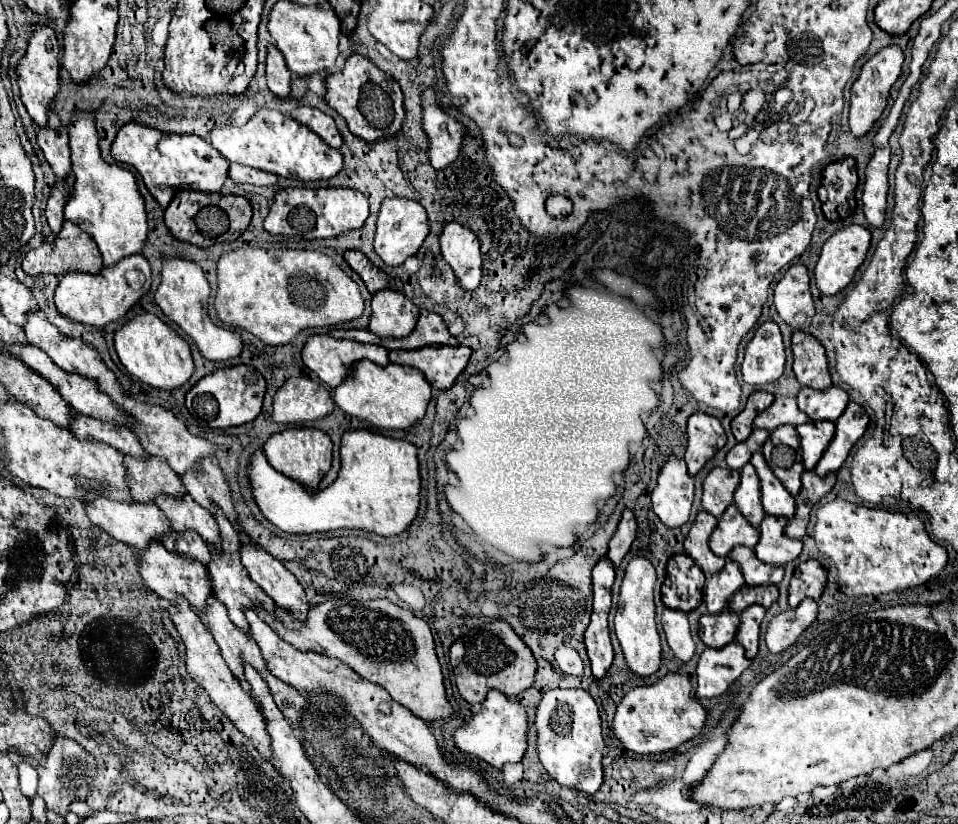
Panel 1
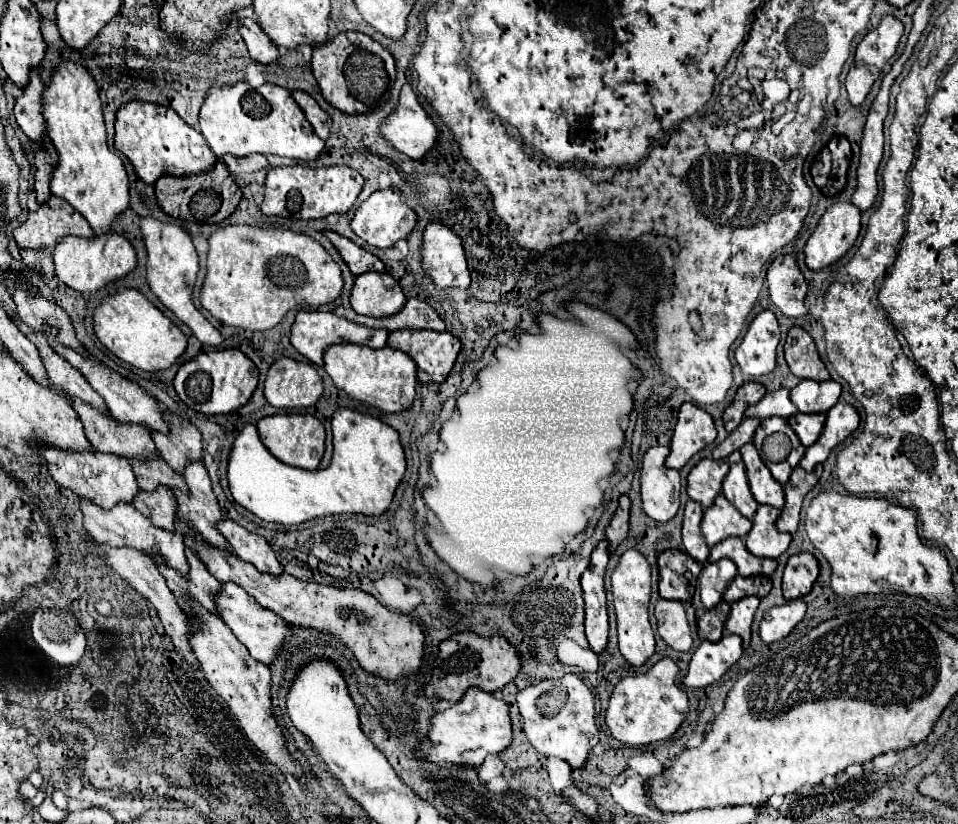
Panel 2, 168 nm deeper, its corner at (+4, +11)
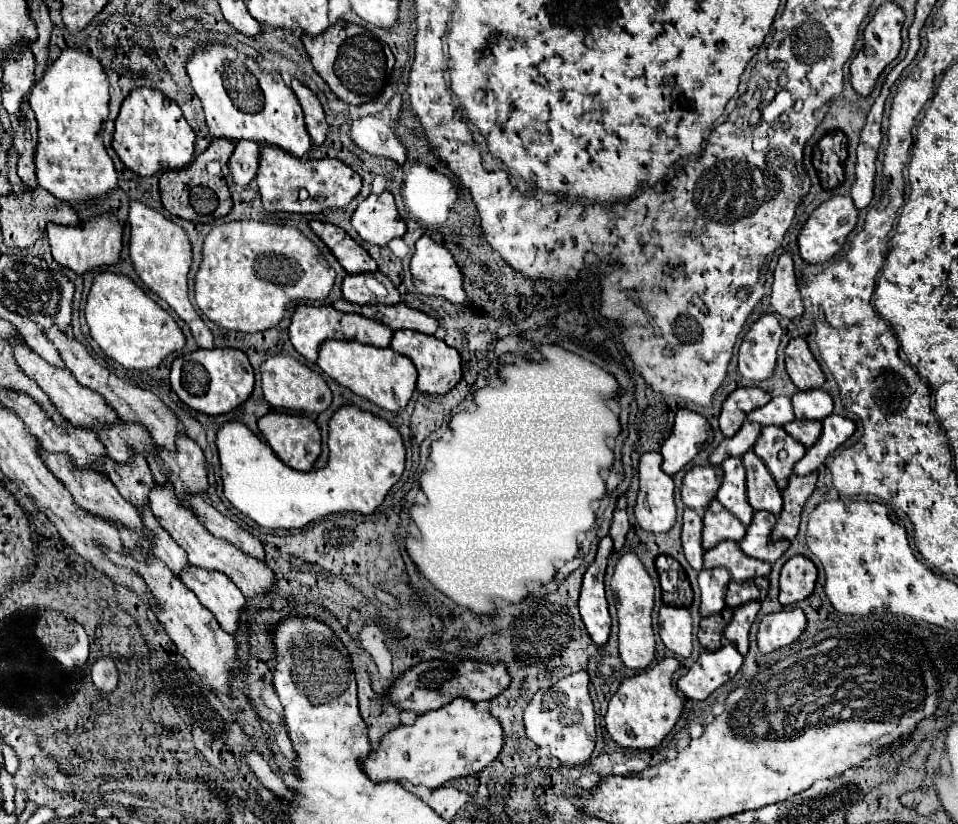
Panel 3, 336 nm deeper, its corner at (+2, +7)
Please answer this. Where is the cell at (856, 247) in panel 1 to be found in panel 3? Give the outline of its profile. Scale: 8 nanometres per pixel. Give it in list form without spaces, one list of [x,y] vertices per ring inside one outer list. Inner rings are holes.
[[[835,195],[827,201],[823,201],[809,215],[809,219],[805,221],[805,225],[803,225],[803,229],[799,231],[799,237],[797,237],[797,245],[799,245],[799,253],[801,253],[803,261],[823,263],[823,261],[831,259],[841,249],[847,235],[853,231],[855,223],[857,223],[857,209],[855,209],[849,195]]]

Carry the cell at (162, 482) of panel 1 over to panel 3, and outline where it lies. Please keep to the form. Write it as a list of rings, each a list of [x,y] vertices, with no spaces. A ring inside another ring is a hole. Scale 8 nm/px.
[[[15,343],[13,345],[13,355],[15,359],[19,361],[19,367],[25,371],[27,377],[35,379],[37,385],[47,393],[49,401],[55,405],[55,409],[71,423],[77,423],[77,425],[85,425],[89,429],[95,429],[95,421],[117,421],[117,413],[111,411],[111,407],[103,401],[103,397],[99,397],[99,393],[93,393],[91,389],[79,385],[75,381],[75,377],[67,371],[67,369],[59,369],[59,367],[53,367],[49,365],[47,361],[43,361],[35,351],[31,351],[29,347],[21,345],[21,343]]]

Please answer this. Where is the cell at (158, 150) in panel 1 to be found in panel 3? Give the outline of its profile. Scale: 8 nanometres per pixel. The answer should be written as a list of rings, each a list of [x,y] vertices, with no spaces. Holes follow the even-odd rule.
[[[135,89],[123,101],[115,121],[113,149],[119,159],[137,175],[153,175],[167,169],[183,169],[193,161],[195,133],[185,121],[179,105],[165,97],[159,89]]]

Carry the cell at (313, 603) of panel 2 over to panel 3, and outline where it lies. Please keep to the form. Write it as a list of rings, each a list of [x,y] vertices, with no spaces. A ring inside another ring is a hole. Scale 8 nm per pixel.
[[[165,483],[165,485],[155,485],[149,493],[149,507],[155,515],[155,519],[159,521],[159,525],[175,539],[175,543],[179,547],[185,549],[187,553],[187,561],[191,565],[197,565],[197,567],[205,567],[205,569],[211,569],[211,571],[221,571],[225,573],[243,593],[245,597],[253,597],[257,593],[263,593],[267,591],[273,583],[275,583],[275,575],[273,571],[259,559],[253,559],[253,557],[247,557],[241,553],[241,549],[237,549],[235,545],[223,541],[223,539],[217,539],[213,537],[205,527],[203,523],[193,515],[193,511],[185,505],[181,505],[181,501],[177,499],[175,495],[175,489],[171,483]]]

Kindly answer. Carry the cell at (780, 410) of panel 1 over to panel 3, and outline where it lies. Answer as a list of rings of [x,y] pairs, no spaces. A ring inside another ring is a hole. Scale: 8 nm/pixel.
[[[773,397],[767,405],[747,413],[747,421],[757,421],[759,425],[785,425],[793,421],[793,407],[789,397]]]

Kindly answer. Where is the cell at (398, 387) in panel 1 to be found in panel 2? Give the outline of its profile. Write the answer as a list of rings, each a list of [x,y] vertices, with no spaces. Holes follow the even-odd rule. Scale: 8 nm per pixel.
[[[353,343],[331,345],[325,351],[325,371],[333,383],[353,399],[369,403],[385,413],[401,413],[409,409],[415,399],[417,365],[413,365],[413,359],[407,353],[391,347],[371,349]]]

